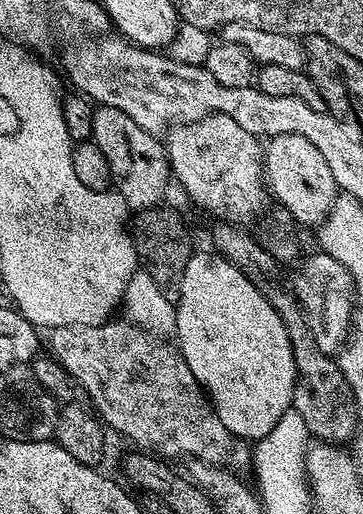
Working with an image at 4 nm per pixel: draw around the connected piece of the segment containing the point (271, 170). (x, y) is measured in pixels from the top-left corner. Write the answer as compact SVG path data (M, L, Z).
M278 134L267 141L262 152L262 159L267 187L270 189L271 195L273 192L280 199L279 207L287 212L297 225L299 225L298 223L319 225L331 210L332 202L338 195L338 189L334 174L330 174L330 166L326 166L326 158L322 158L322 154L318 154L318 146L314 146L314 142L310 142L298 134Z

